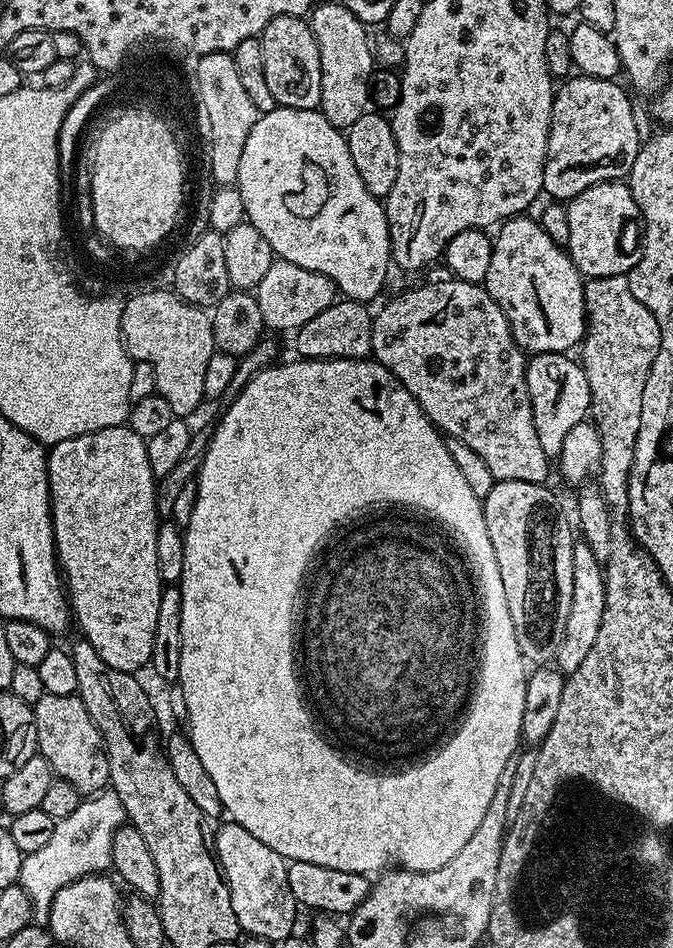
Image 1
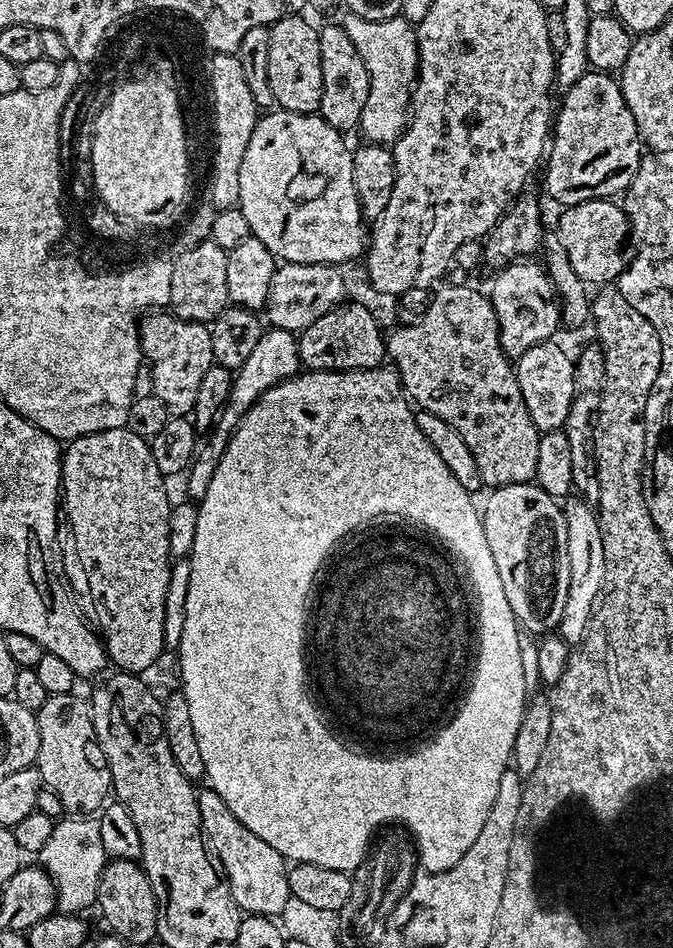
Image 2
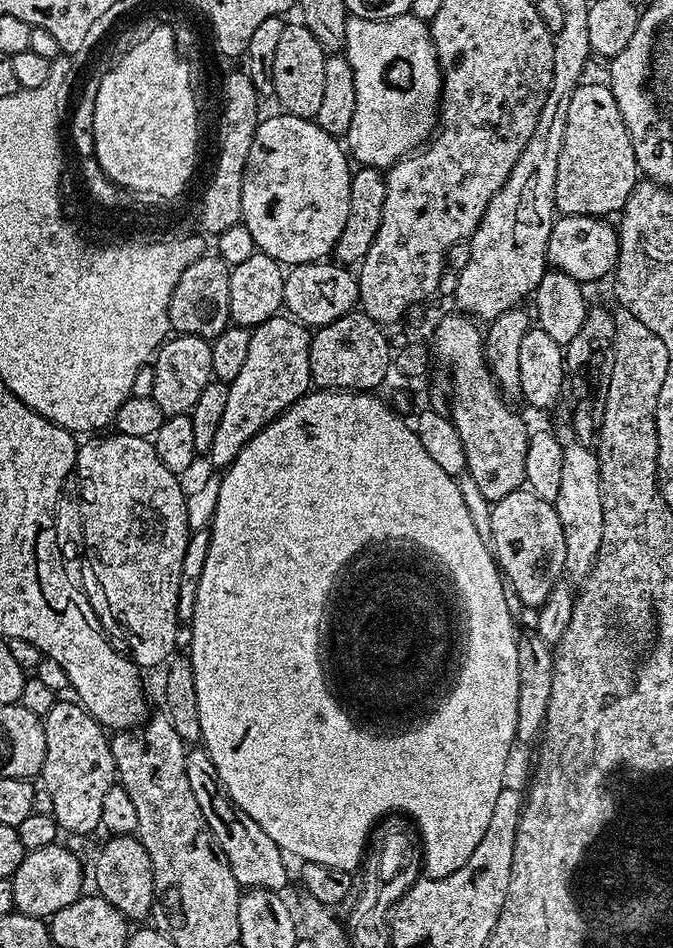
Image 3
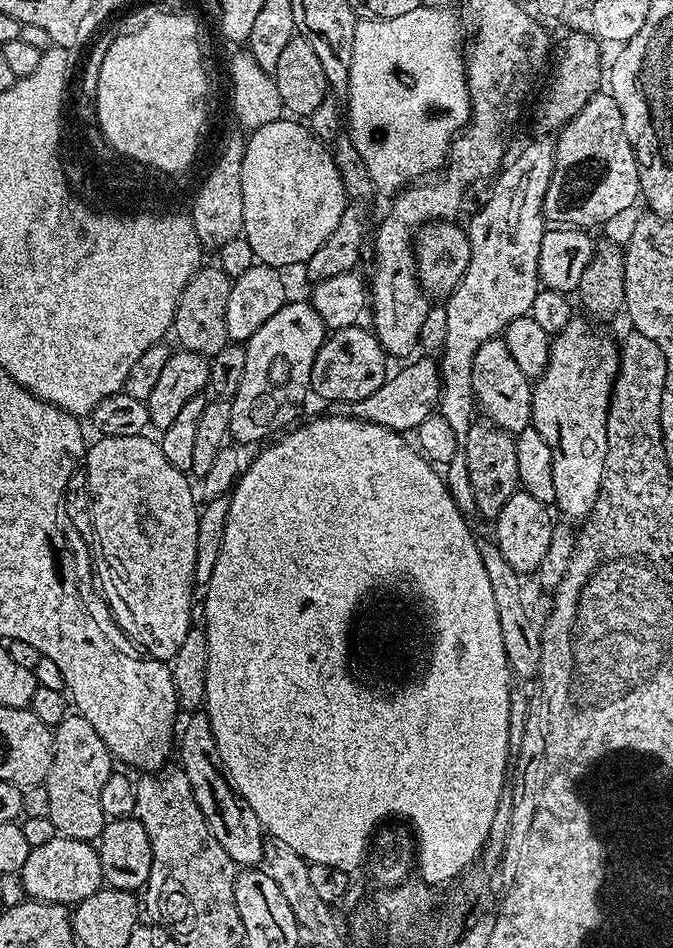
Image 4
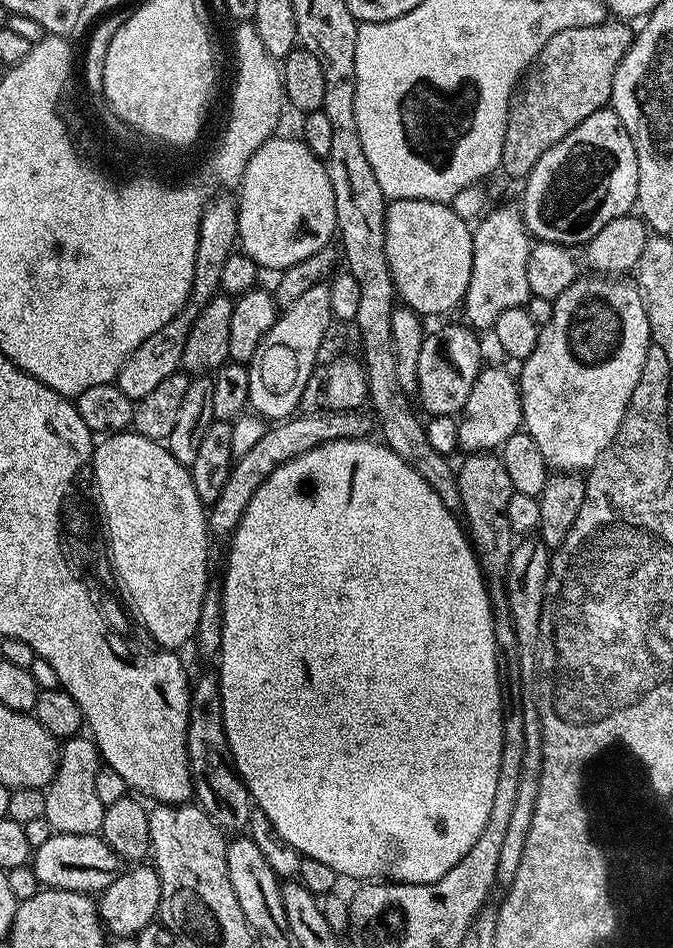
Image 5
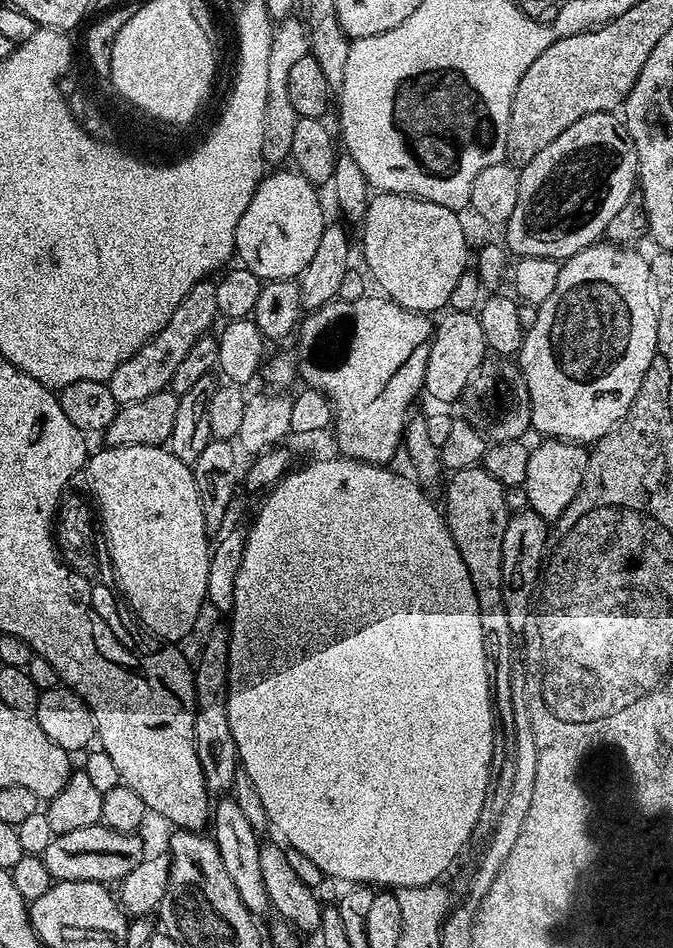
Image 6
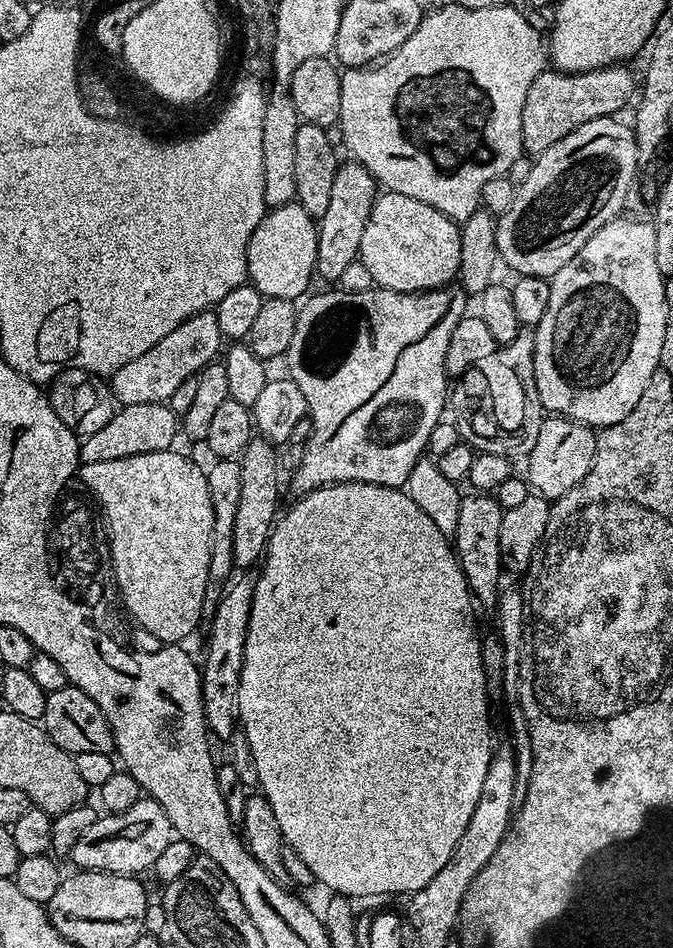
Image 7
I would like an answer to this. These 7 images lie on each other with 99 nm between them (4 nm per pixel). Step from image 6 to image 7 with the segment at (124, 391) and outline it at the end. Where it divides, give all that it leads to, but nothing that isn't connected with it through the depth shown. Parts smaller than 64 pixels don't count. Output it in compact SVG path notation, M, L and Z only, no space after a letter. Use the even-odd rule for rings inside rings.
M201 310L193 312L183 320L162 342L154 342L146 354L126 362L110 377L110 387L115 403L126 404L163 404L170 394L182 386L182 382L193 379L207 364L213 363L221 351L222 337L218 330L218 318L215 311Z

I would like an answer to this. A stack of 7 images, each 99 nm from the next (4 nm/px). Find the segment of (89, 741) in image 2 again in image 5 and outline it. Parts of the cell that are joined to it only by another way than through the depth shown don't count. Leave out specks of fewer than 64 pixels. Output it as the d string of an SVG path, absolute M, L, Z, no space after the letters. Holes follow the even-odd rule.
M87 735L69 736L60 748L60 765L44 793L46 810L44 816L50 822L53 833L97 835L102 826L106 805L98 799L94 774L102 766L96 741Z

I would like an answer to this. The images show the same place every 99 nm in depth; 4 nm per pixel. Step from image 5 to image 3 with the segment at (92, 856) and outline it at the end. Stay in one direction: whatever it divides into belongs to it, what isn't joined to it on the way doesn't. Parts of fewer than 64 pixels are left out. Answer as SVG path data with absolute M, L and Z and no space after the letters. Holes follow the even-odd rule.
M57 842L50 846L42 846L42 850L25 852L18 870L10 878L14 886L14 906L17 912L27 916L39 916L41 918L51 918L58 910L70 906L85 891L84 876L86 880L86 868L80 865L80 860L68 848L63 848L63 843Z

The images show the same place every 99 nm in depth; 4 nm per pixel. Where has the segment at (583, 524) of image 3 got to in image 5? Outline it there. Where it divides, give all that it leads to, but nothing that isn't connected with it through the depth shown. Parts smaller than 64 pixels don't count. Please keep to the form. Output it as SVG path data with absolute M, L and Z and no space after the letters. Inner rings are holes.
M587 274L581 275L562 294L552 301L552 317L543 324L538 334L538 342L534 346L534 354L522 361L519 365L518 383L520 386L520 401L522 402L522 414L524 422L523 431L538 442L538 450L542 450L542 458L546 458L549 469L556 472L575 472L583 473L585 470L591 470L600 460L603 454L610 446L610 442L618 434L622 426L622 418L628 409L630 398L634 394L634 386L638 386L638 378L642 378L642 366L648 357L648 349L653 347L652 331L648 321L648 305L644 303L644 297L635 283L627 284L624 278L605 278L603 275Z

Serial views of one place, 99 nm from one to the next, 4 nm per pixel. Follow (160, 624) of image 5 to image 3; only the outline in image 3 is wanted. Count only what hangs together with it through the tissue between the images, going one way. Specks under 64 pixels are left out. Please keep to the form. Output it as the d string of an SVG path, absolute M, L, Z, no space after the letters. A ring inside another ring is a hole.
M111 435L89 439L92 440L89 444L81 443L76 453L74 476L80 490L84 551L86 564L92 567L96 584L113 618L128 635L127 651L131 659L141 669L147 670L158 667L160 663L163 665L176 652L176 635L182 631L178 618L178 590L182 558L186 558L190 535L187 495L186 489L180 485L181 477L162 466L162 458L158 458L156 445L151 439Z

